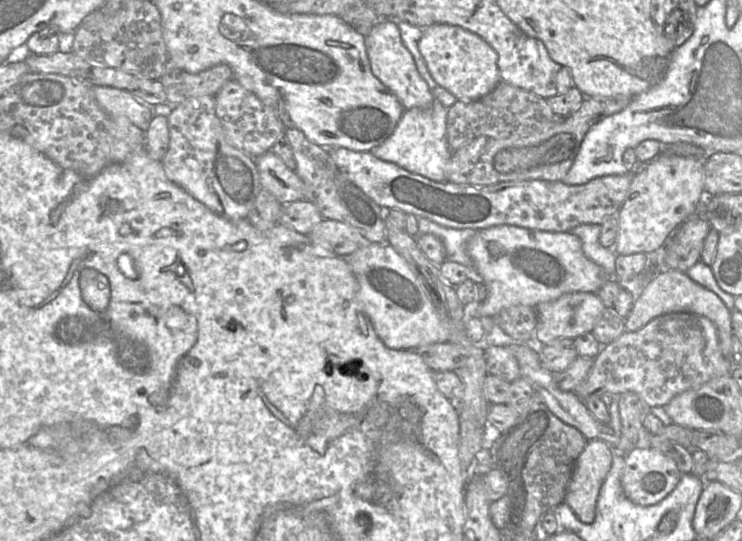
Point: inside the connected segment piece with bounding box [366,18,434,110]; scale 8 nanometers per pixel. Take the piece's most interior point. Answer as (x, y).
(391, 62)

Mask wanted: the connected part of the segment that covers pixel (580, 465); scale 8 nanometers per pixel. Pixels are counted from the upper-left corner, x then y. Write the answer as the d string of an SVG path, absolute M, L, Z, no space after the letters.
M592 439L587 441L575 461L564 503L570 506L576 517L583 523L592 523L594 521L598 495L611 468L613 452L614 449L606 442Z

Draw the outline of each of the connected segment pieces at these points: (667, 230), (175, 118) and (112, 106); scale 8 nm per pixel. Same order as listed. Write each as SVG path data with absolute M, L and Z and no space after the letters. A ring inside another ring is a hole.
M660 152L648 163L633 169L627 197L620 207L618 235L613 247L616 255L651 253L668 241L668 235L685 220L695 216L699 202L705 200L703 159Z
M215 96L188 99L174 106L167 118L170 142L168 151L162 160L166 176L212 212L232 220L248 218L256 197L262 189L256 159L235 148L227 141L222 124L216 115Z
M93 86L96 101L108 114L124 116L139 129L146 131L154 117L153 109L125 90Z

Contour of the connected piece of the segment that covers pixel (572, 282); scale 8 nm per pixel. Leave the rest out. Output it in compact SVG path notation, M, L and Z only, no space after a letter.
M513 225L493 226L477 230L467 243L467 252L487 289L487 296L477 310L478 318L493 317L501 310L516 305L536 308L539 303L568 293L596 293L604 283L614 278L585 256L580 238L570 232L548 232Z

